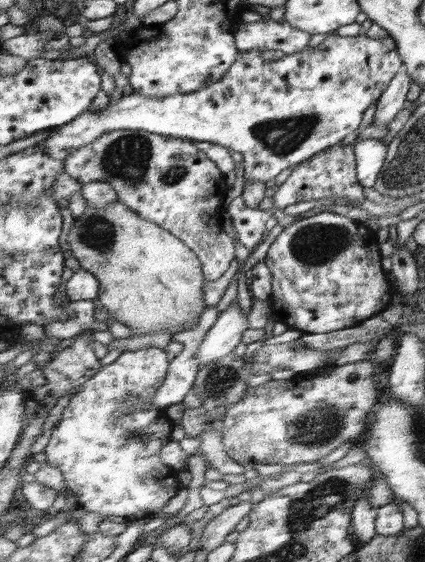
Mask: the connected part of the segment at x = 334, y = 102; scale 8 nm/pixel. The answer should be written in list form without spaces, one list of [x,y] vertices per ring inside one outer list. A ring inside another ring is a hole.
[[[331,34],[316,48],[269,61],[261,58],[263,51],[242,51],[231,69],[213,85],[189,94],[175,94],[164,98],[146,98],[143,94],[127,94],[113,100],[101,111],[87,111],[66,125],[49,130],[47,138],[38,142],[49,159],[63,161],[81,146],[91,144],[95,138],[109,130],[146,130],[194,142],[212,142],[226,146],[231,152],[243,155],[244,181],[257,179],[266,183],[273,180],[289,166],[301,165],[318,153],[337,145],[347,134],[359,128],[363,113],[377,101],[392,83],[392,79],[404,69],[396,40],[373,39],[367,36],[339,36]]]

